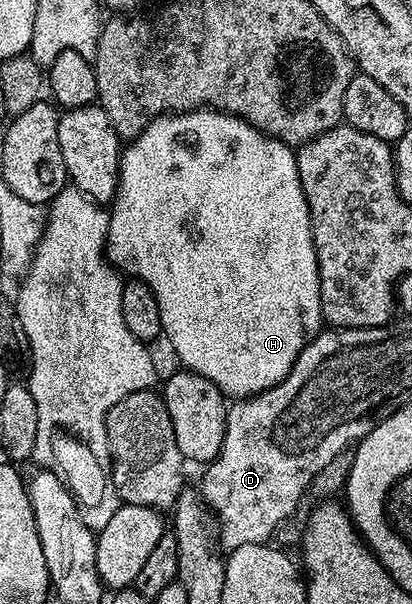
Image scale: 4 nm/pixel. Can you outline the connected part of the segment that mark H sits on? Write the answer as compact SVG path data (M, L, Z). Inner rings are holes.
M210 108L162 114L160 118L153 119L135 139L128 141L126 145L122 147L119 156L118 193L120 195L127 195L125 195L124 198L122 198L122 196L116 197L109 206L109 217L107 219L107 249L105 251L107 260L116 270L122 272L124 275L130 276L132 279L149 284L149 288L152 292L161 296L161 305L163 308L162 337L164 339L167 338L168 344L171 345L172 352L179 357L178 365L192 370L194 374L205 376L214 386L219 387L219 391L223 395L231 400L249 398L252 394L260 394L269 388L273 388L277 384L281 384L281 380L285 380L285 376L289 376L289 372L293 368L293 364L297 360L299 353L319 335L320 330L324 329L325 326L323 309L321 308L321 292L319 291L319 269L317 268L317 256L315 255L315 241L311 235L311 217L309 216L307 201L305 200L305 192L301 188L301 176L297 172L297 160L295 156L296 151L292 149L292 147L286 146L285 143L276 138L269 137L269 135L264 134L262 130L258 130L256 126L251 126L248 124L247 119L239 118L235 114L225 114L221 110L212 110ZM147 194L163 194L163 202L159 198L147 198Z

